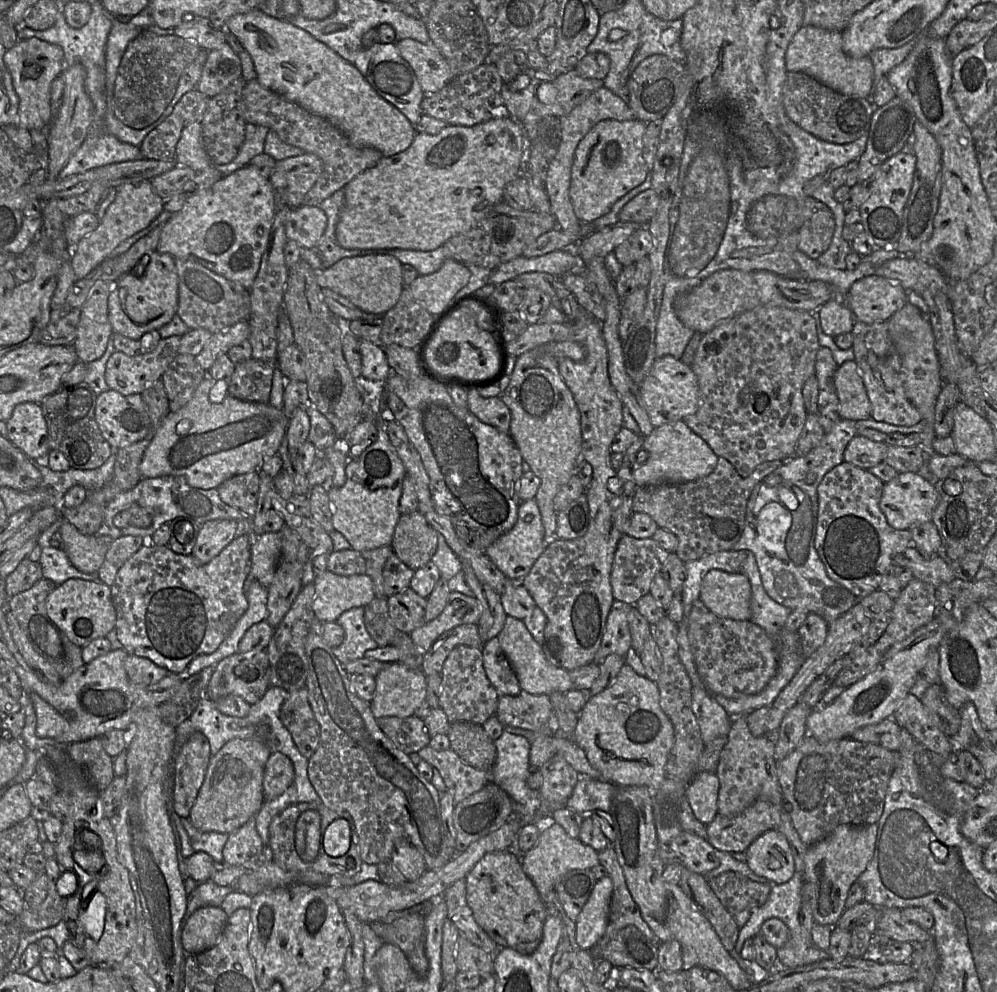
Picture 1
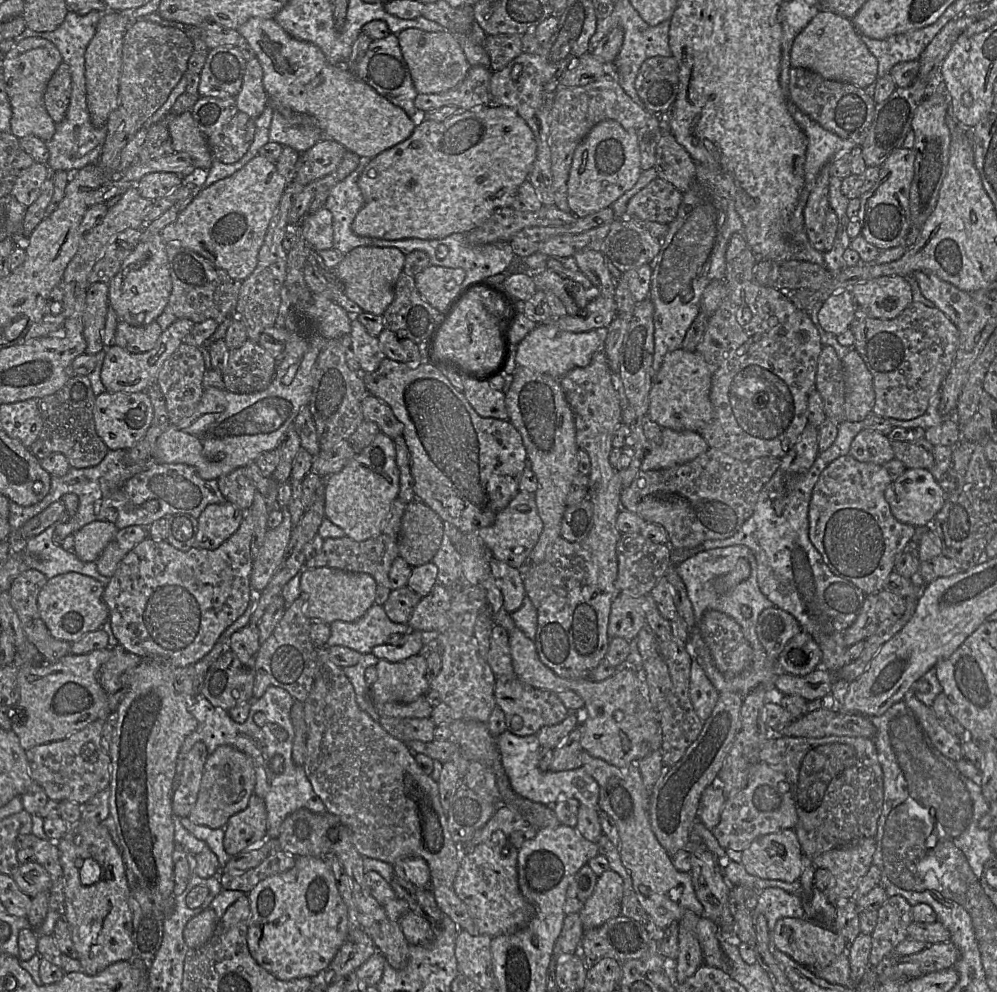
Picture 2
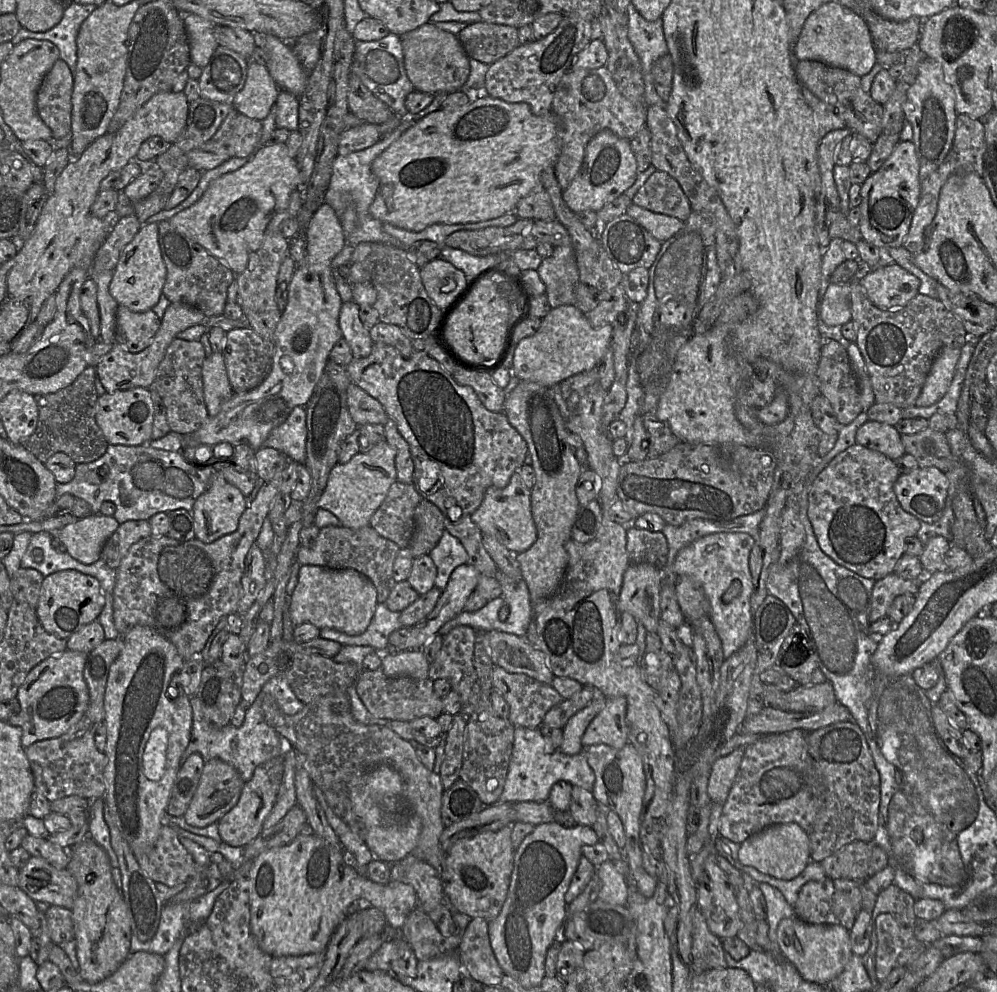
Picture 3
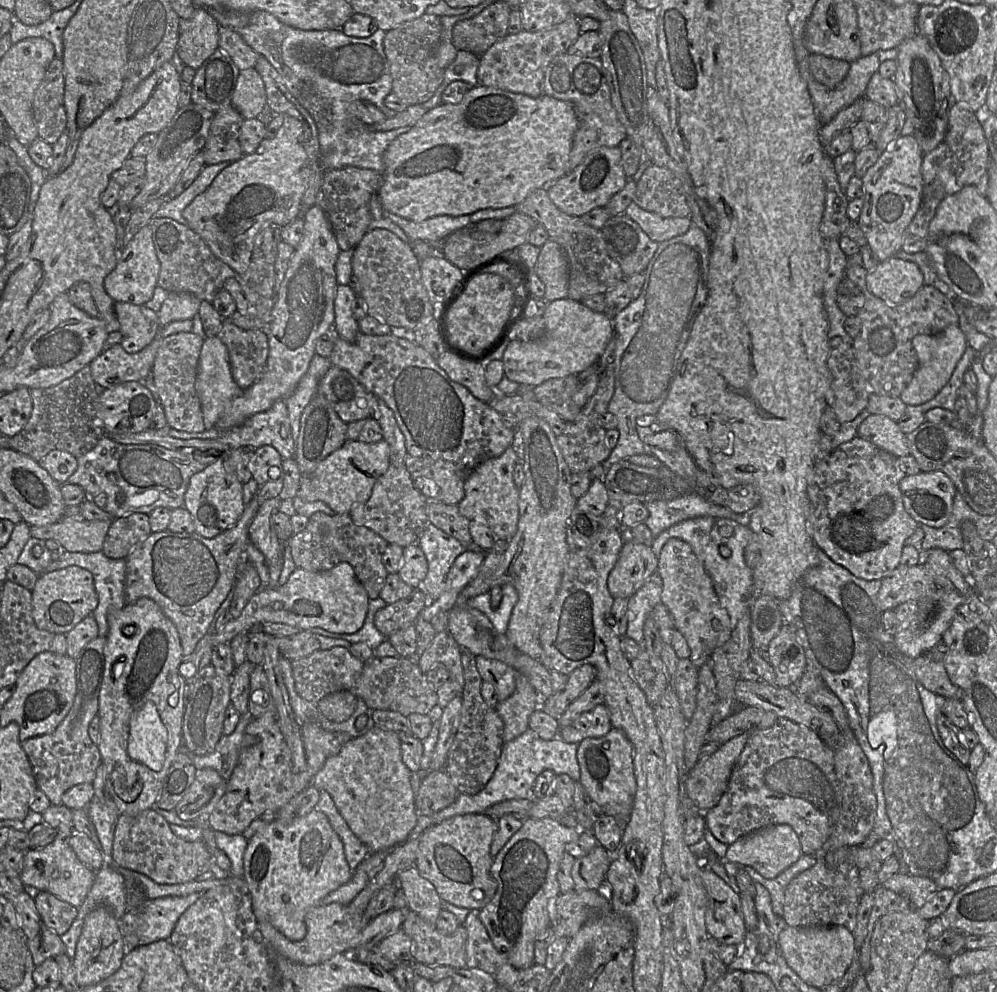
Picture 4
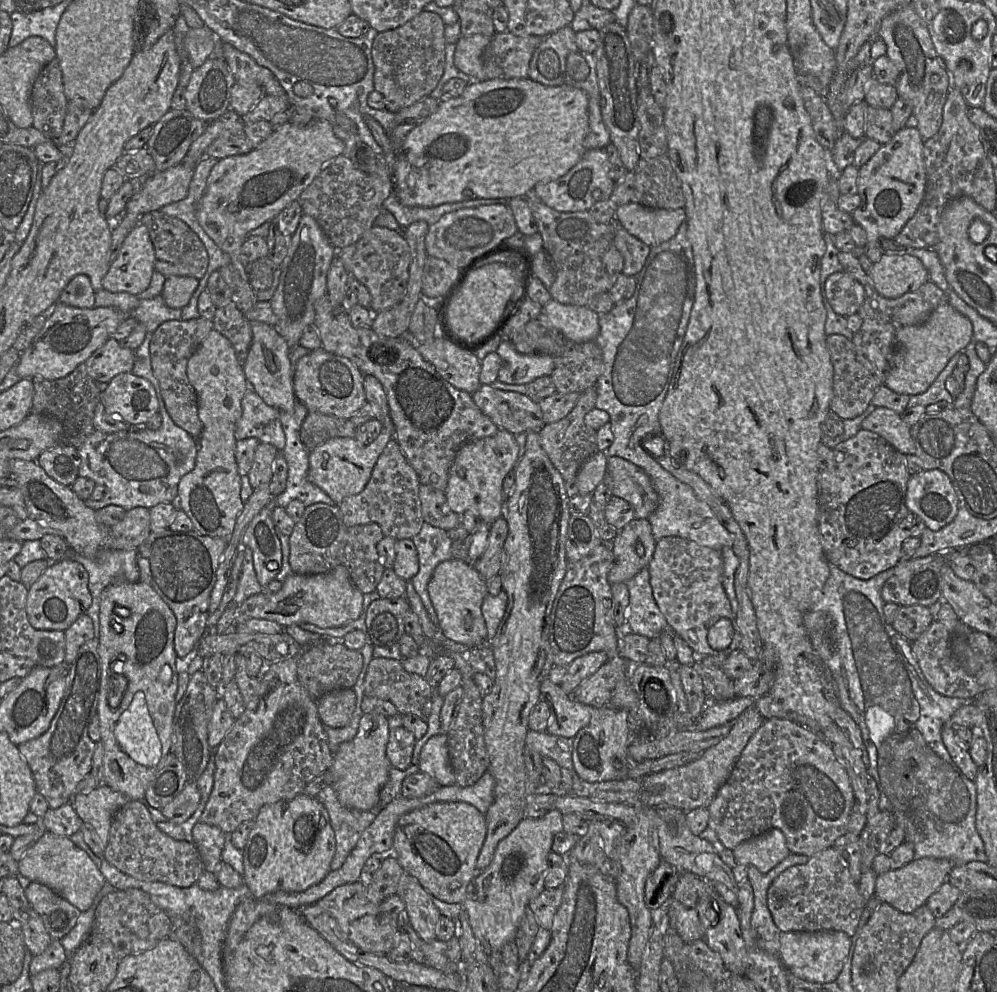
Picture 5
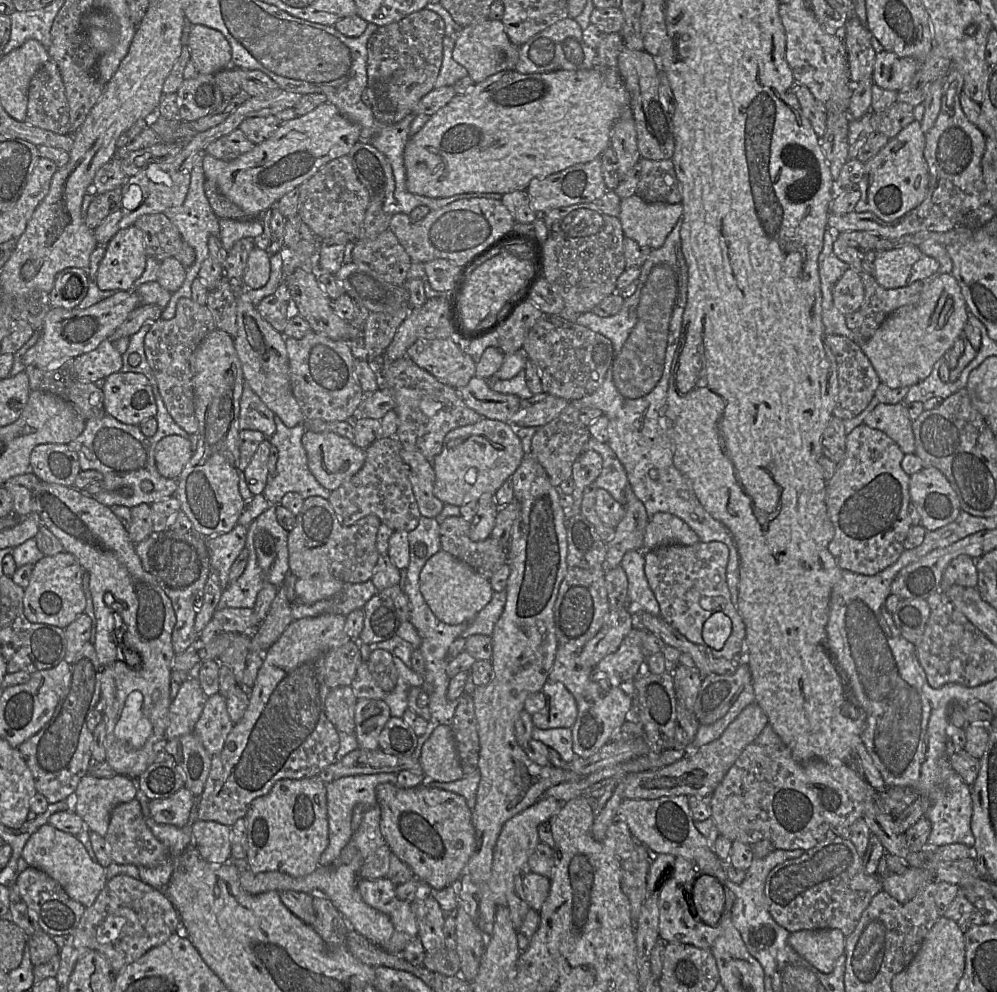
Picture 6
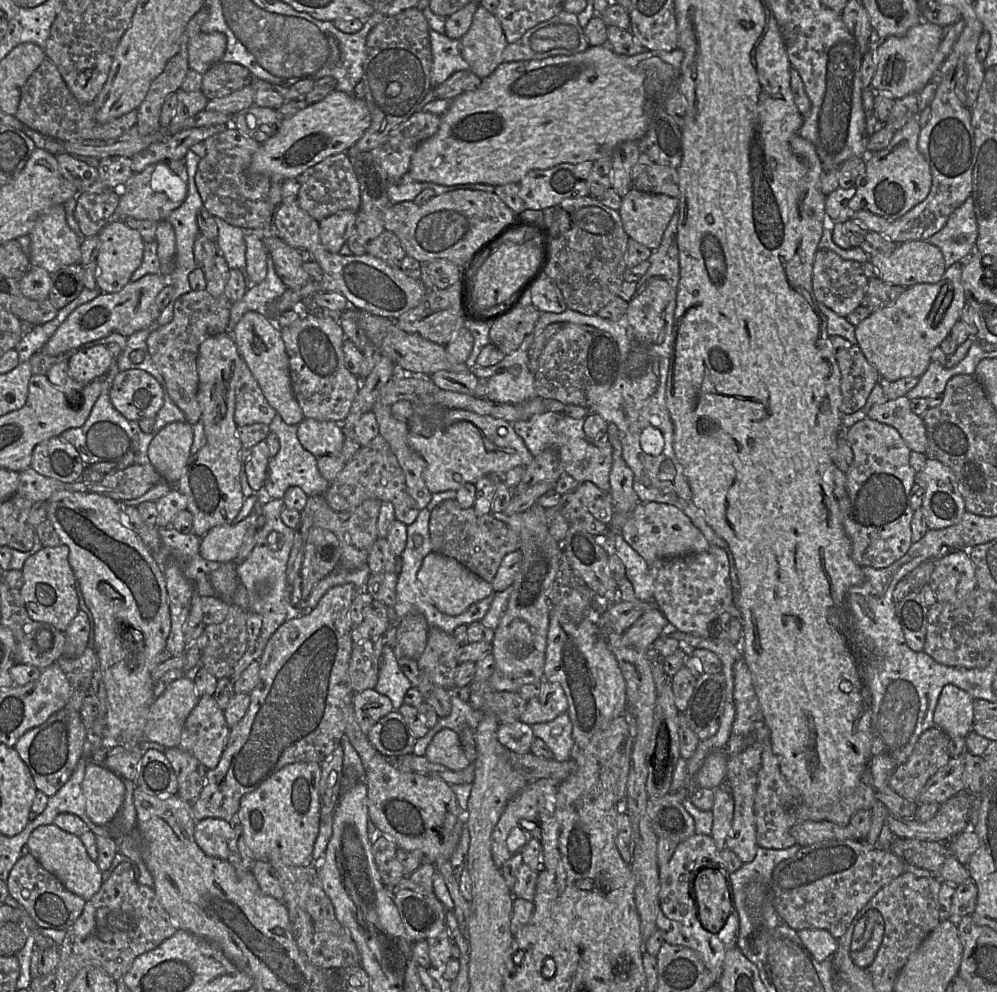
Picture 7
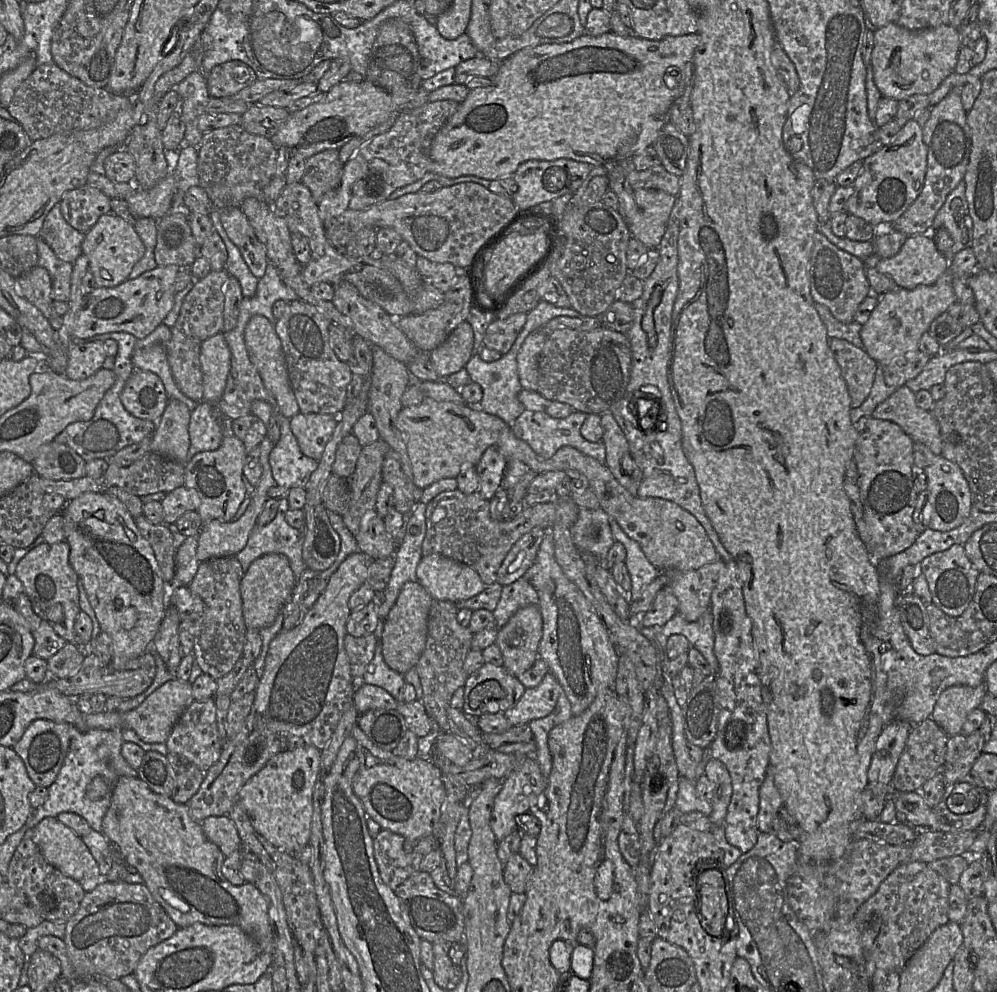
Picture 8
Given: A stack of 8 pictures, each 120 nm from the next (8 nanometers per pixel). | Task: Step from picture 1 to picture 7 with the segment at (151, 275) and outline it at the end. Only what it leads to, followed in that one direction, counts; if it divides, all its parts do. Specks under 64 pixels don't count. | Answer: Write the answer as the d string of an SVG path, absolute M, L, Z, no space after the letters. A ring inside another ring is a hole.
M113 218L98 233L99 253L96 258L98 266L97 286L103 293L114 293L124 288L131 281L132 274L141 265L144 257L144 240L136 229L129 227L124 220Z

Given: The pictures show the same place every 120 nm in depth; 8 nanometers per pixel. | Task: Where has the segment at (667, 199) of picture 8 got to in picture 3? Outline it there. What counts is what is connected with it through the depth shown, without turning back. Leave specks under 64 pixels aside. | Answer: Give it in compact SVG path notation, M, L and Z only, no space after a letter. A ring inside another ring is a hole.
M633 202L629 205L627 214L660 242L666 241L684 226L684 221L668 215L654 213L635 205Z

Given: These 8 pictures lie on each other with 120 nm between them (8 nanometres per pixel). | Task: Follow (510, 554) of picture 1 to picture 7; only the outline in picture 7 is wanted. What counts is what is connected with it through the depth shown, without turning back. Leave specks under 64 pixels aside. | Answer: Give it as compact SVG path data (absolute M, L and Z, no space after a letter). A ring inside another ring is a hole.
M447 409L430 437L409 432L408 442L426 463L423 479L432 494L458 491L463 484L476 484L491 473L504 476L510 469L526 467L534 459L510 422L462 409Z

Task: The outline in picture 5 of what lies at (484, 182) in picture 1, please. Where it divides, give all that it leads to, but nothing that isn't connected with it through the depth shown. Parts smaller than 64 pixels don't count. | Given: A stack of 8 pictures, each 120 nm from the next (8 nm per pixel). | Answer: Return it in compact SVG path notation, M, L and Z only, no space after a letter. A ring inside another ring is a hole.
M496 78L468 84L459 97L441 99L437 110L417 124L407 134L396 156L396 164L392 175L394 193L400 203L408 207L435 207L445 203L456 203L473 199L512 199L515 197L524 197L532 193L537 183L548 182L563 177L582 159L586 153L583 141L588 130L588 97L581 89L569 85L546 86L530 78Z

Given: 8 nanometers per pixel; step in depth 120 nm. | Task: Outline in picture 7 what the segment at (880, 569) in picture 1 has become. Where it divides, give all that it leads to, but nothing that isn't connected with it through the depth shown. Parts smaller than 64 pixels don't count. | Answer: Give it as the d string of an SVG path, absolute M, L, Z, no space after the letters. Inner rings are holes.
M865 418L847 430L847 440L853 450L854 460L846 474L846 494L838 500L842 525L851 543L853 561L863 567L886 568L903 557L912 544L911 490L916 471L910 464L911 450L892 426Z

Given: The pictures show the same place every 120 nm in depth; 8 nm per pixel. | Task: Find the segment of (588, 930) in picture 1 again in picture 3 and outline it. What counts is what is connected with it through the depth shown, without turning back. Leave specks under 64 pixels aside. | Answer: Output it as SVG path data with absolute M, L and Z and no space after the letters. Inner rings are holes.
M605 861L596 867L595 874L600 879L598 899L614 905L625 906L628 887L624 876L617 871L611 861Z

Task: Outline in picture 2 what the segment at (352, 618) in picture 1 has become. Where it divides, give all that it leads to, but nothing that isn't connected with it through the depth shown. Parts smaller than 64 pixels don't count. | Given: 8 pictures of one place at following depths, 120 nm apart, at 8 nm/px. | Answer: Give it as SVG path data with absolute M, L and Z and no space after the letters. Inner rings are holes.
M376 603L358 620L336 620L330 624L330 629L327 647L343 646L361 654L371 653L374 647L385 644L392 633L404 635L413 631L407 624L392 622L387 617L383 605Z

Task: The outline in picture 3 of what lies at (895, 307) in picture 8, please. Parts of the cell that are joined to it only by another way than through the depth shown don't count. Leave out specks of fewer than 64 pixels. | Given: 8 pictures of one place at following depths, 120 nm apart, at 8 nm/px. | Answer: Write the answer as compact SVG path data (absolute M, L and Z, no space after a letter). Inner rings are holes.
M945 346L940 349L916 400L916 407L930 406L944 396L954 376L960 355L959 347Z

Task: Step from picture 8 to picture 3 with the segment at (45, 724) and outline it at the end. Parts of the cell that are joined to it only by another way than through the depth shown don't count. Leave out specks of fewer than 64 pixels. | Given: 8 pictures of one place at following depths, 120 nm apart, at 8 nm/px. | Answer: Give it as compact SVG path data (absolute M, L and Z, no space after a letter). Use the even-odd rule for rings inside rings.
M121 637L105 639L87 654L83 676L89 691L89 703L81 719L65 734L41 740L25 748L35 788L50 802L66 796L77 795L88 800L103 798L105 794L104 768L106 756L100 752L94 740L96 728L104 723L104 695L109 670L123 649Z

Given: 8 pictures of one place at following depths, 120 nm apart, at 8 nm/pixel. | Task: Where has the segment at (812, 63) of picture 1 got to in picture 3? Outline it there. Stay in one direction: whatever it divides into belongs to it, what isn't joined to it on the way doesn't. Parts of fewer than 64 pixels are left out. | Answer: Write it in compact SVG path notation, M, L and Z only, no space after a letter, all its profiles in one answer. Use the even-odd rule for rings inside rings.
M830 1L806 19L794 48L799 61L812 60L846 69L859 77L868 74L876 63L876 48L865 20L856 12Z

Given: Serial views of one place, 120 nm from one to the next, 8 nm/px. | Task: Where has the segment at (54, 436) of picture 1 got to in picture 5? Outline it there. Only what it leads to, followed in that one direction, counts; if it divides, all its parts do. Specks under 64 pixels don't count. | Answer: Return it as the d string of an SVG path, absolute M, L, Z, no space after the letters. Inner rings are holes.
M78 365L63 378L48 380L36 375L31 380L34 387L31 413L48 415L56 419L62 426L62 444L79 449L95 431L93 417L100 402L100 391L95 381L87 375L85 365Z

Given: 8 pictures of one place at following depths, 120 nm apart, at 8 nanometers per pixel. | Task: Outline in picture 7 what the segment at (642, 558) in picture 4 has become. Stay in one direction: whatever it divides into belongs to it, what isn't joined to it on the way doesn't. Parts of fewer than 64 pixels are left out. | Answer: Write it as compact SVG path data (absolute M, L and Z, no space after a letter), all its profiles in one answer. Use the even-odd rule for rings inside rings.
M608 423L606 438L612 447L610 496L614 505L614 515L608 526L609 530L604 549L610 555L615 553L615 536L622 534L623 526L640 499L633 488L634 473L623 458L620 433L615 423Z

